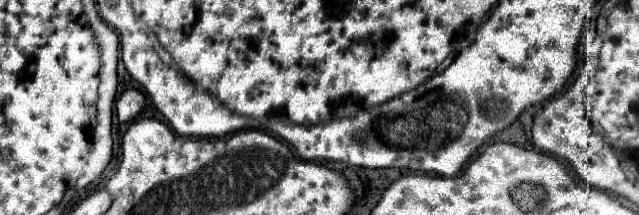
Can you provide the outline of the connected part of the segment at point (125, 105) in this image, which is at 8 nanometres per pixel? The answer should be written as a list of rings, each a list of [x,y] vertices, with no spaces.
[[[125,90],[117,96],[115,108],[117,108],[117,118],[119,122],[129,122],[135,116],[139,116],[139,112],[145,106],[145,96],[139,90]]]

